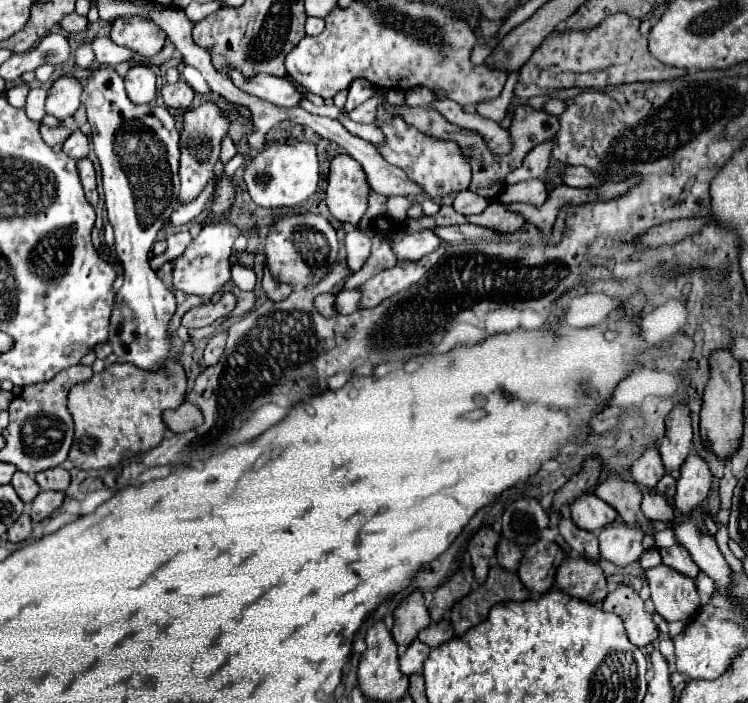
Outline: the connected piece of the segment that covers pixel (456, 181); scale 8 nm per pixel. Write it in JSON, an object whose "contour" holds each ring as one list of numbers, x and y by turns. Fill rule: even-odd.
{"contour":[[374,95,368,101,364,101,362,105,358,105,356,109,352,109,348,115,356,123,374,123,376,127,382,129,386,139,384,139,382,145,376,145,376,149,390,165,400,167,408,175,408,179,418,183,422,187,422,191,428,197,432,197,432,199,438,199,438,197,444,197,444,195,468,189,470,179,472,179,470,165,468,165,468,159,462,157,462,153,460,153,456,143,440,141,436,137,428,137,428,135,420,133,416,127,408,125,398,115,390,117,388,121,378,121,376,119,376,109,378,109,380,102,380,95]]}

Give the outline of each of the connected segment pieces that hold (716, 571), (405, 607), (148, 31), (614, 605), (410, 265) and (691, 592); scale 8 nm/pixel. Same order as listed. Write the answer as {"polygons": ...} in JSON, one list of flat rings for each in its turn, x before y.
{"polygons":[[[686,521,674,527,680,545,688,549,694,563,716,583,716,591,722,595,732,595,732,569,720,553,716,539,712,535,700,533,694,523]],[[414,591,394,613,392,637,398,645,408,647,422,629,430,625,430,615,424,605,424,597,420,591]],[[118,17,112,25,110,37,116,45,128,47,130,51,146,57,156,55,166,41,164,31,144,17]],[[618,585,616,591,604,599,602,609,616,613,624,621,630,643,640,649,658,637,658,627,652,621,652,615,646,613,644,601,632,587]],[[438,247,434,253,422,257,420,261,398,261,394,267,380,271,364,285,360,285,362,299,358,301,358,309,372,309,380,305,384,299,412,287,420,281,420,277,444,255,444,247]],[[658,565,646,571,646,579,652,591,652,601,656,613,660,613,668,623,688,621,700,609,700,597,696,583,666,565]]]}

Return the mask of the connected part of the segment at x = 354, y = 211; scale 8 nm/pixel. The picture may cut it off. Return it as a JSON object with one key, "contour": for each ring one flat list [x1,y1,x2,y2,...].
{"contour":[[336,155,330,163,326,203,330,213,342,221,356,225,368,207,368,183,364,169,350,155]]}

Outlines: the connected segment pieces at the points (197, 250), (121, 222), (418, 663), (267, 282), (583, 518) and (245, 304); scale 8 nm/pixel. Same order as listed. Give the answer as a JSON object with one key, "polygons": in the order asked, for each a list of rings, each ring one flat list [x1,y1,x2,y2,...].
{"polygons":[[[218,221,212,225,206,225,198,237,194,237,194,241,190,243,190,247,184,251,184,255,180,255,176,259,174,265,174,287,184,291,184,293,192,293,192,295,200,295,200,297,214,297,218,291,222,291,222,287,230,281,230,255,232,255,232,245,236,241,236,237,240,235,240,227,228,223,228,221]],[[98,69,98,71,92,71,92,75,88,77,86,111,88,111,88,123,92,127,94,151,102,165,108,221,114,227,114,239,116,239,114,249,124,269,124,285,116,293,116,301,114,301,114,309,110,317,110,345,112,345,114,355,120,361,132,363,140,369,158,369,164,365,166,359,176,357,172,339,166,331,168,321,176,311,176,297,170,289,166,289,166,285,150,269,148,261,150,261,150,251,160,233,162,223,170,217,174,209,178,209,178,191,180,191,178,139,180,139,180,133,168,109,152,107,152,105,134,105,126,97,122,77,112,69]],[[416,639,416,641,406,649,406,653,400,657,400,671,402,671,404,675,408,675,408,677,414,675,414,673,420,673,422,667,424,667,424,661,426,661,426,657,428,657,428,653,430,653,430,647]],[[264,267,264,279,262,279,262,289,268,295,270,301,282,301,284,297,288,297,292,293,292,285,288,283,278,283,270,271]],[[586,493,580,499,576,499,570,505,570,511,572,511,572,521,576,523,576,527,584,531,592,531,592,533,610,525,618,517,618,513,594,493]],[[238,293,238,305,236,305,236,313,246,313,252,309,256,297,254,293]]]}

